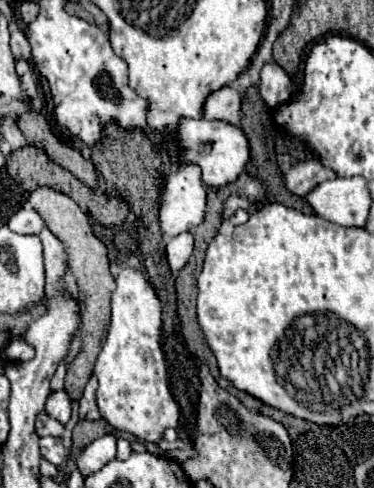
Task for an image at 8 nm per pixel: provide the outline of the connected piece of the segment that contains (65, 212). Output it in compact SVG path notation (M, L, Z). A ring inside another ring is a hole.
M40 187L40 189L30 193L28 201L42 215L48 229L64 243L66 253L68 253L68 263L70 263L70 269L76 277L80 297L82 297L82 305L80 305L80 311L82 311L82 349L76 355L76 359L68 365L66 385L64 385L70 399L78 401L82 397L82 389L84 389L86 381L92 375L94 361L102 349L102 339L104 339L106 329L110 325L110 295L116 289L116 283L114 283L114 277L110 273L110 261L108 261L106 245L98 237L94 237L88 215L82 213L80 207L68 195L62 195L50 187Z

